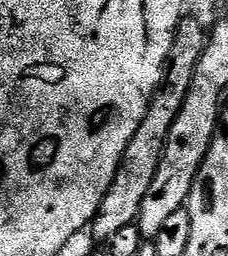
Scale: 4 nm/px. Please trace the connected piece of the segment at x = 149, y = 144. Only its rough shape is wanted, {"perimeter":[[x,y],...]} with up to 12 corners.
{"perimeter":[[182,17],[162,84],[121,153],[91,231],[136,223],[206,31]]}

